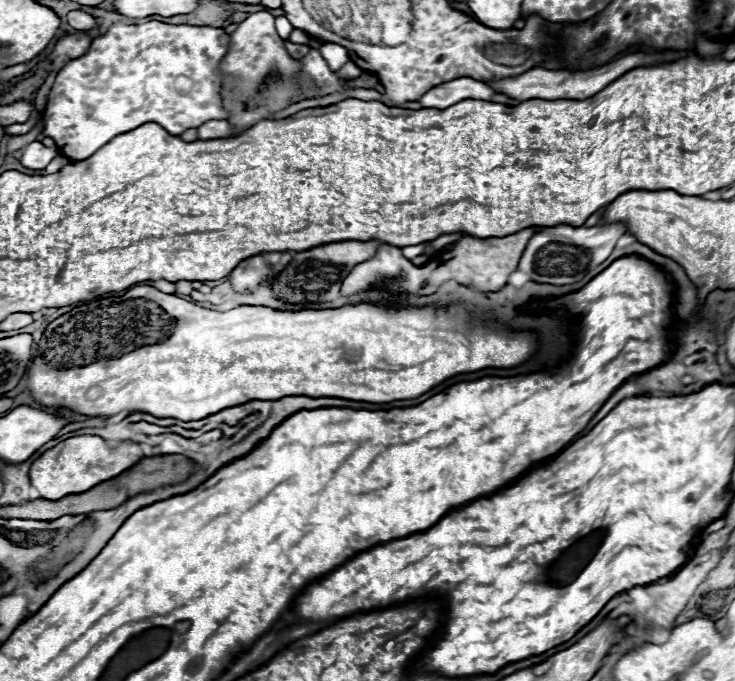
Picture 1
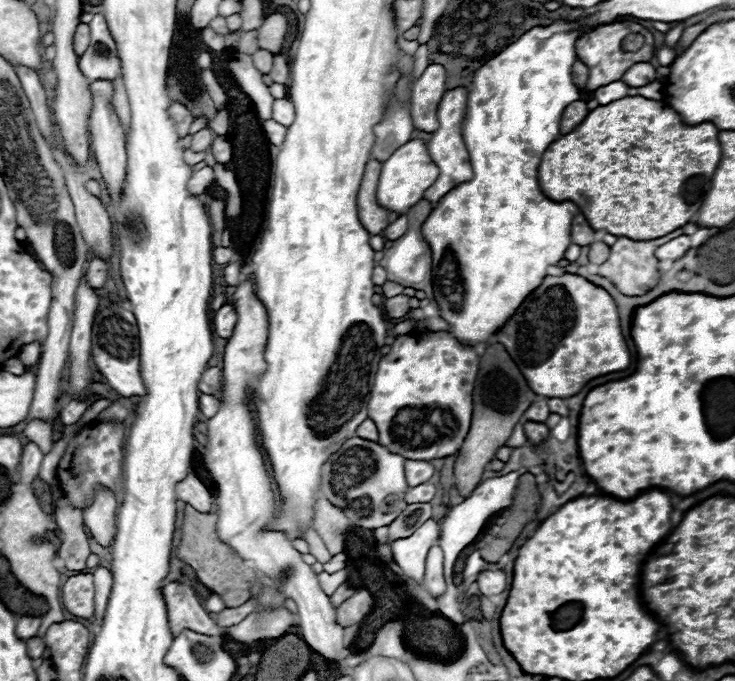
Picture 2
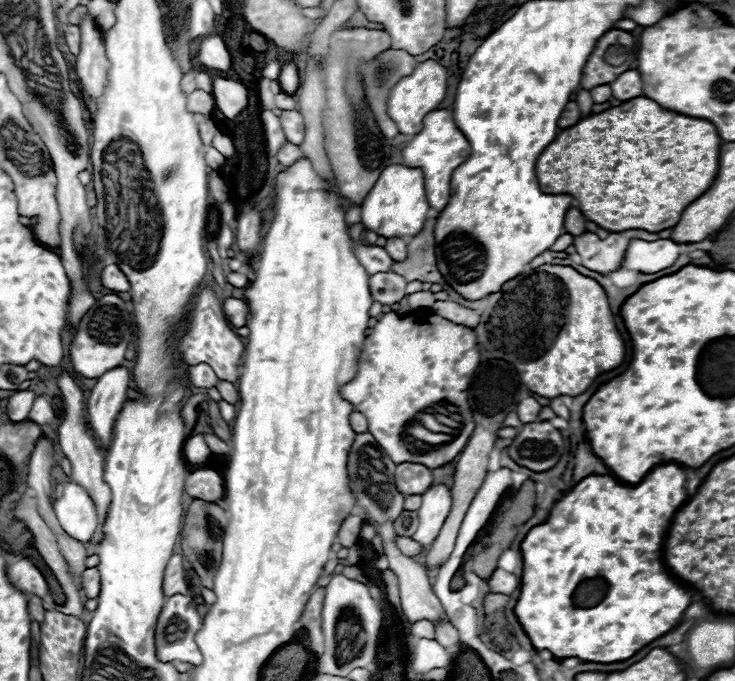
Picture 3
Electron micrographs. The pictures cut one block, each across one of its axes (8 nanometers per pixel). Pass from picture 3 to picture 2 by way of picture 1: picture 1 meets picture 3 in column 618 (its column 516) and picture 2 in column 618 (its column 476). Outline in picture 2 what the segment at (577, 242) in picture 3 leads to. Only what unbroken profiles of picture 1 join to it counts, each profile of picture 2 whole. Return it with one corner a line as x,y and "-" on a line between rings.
682,228
654,238
654,240
630,240
630,238
618,238
618,242
610,248
610,256
604,264
598,266
598,274
608,278
622,294
626,296
642,296
658,282
658,258
654,256
656,246
662,246
664,242
670,242
672,238
678,238
682,234

